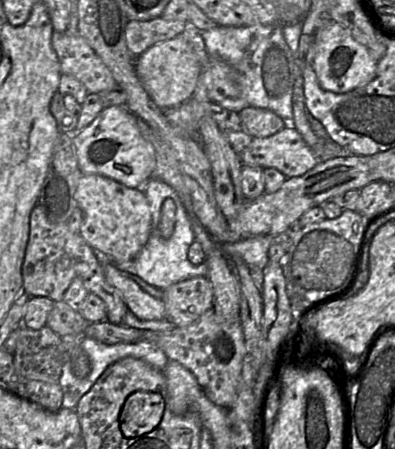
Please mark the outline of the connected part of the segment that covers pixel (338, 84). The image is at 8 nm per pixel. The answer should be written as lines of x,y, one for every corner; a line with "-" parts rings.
330,22
317,34
313,68
324,90
343,94
364,87
377,76
377,65
378,61
369,50
354,39
349,30
342,25

